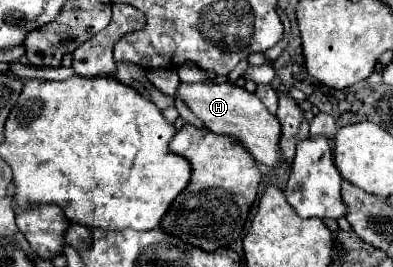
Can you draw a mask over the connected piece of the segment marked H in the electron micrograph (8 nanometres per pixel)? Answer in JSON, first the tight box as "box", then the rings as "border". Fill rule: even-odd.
{"box":[177,84,281,166],"border":[[[187,84],[177,86],[177,98],[181,98],[189,110],[205,124],[205,128],[219,136],[231,136],[239,146],[243,146],[257,162],[265,166],[279,166],[281,154],[277,154],[277,142],[281,136],[281,126],[277,118],[265,108],[265,104],[249,94],[245,88],[227,84]]]}

